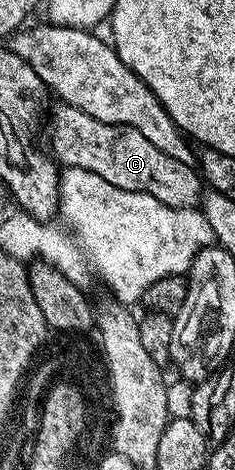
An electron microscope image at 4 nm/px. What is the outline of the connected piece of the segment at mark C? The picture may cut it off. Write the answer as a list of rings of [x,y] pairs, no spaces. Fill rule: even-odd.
[[[58,103],[54,114],[50,117],[50,149],[55,162],[67,169],[83,169],[100,175],[112,187],[120,187],[129,193],[147,193],[160,203],[177,209],[193,209],[201,202],[204,196],[204,181],[199,170],[194,165],[180,163],[180,159],[172,159],[172,155],[164,155],[160,147],[151,143],[145,135],[140,135],[136,127],[127,125],[113,125],[112,123],[100,123],[100,119],[92,119],[92,115],[84,115],[76,107],[65,103]]]

